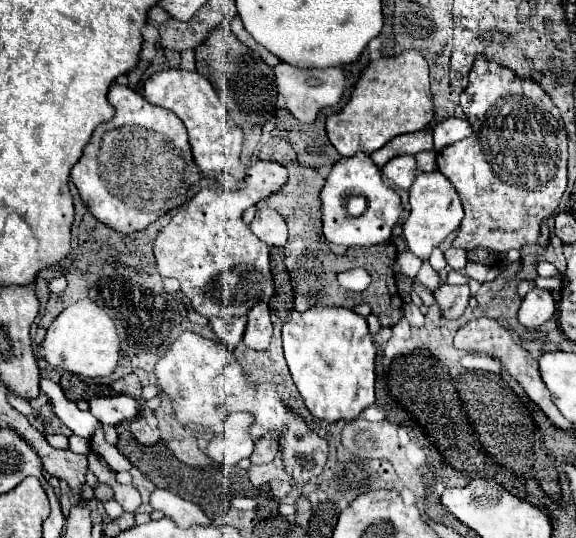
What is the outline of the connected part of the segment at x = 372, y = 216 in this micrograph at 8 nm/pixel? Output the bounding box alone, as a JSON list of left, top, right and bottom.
[322,154,402,246]

